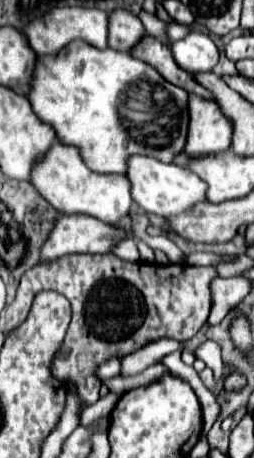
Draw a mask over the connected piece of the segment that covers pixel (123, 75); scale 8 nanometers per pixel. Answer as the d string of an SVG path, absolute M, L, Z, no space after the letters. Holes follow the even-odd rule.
M69 42L65 50L59 50L59 54L53 56L37 56L37 64L31 78L31 90L29 90L29 102L33 112L47 124L53 126L57 140L69 146L75 146L85 160L87 168L101 174L125 174L125 162L133 154L147 154L161 162L173 162L173 158L185 148L187 140L187 92L179 86L173 86L161 74L133 58L131 54L117 52L113 48L97 50L95 46L89 46L87 42ZM131 88L151 88L149 102L145 100L143 112L131 112L135 110L129 106L129 90Z

